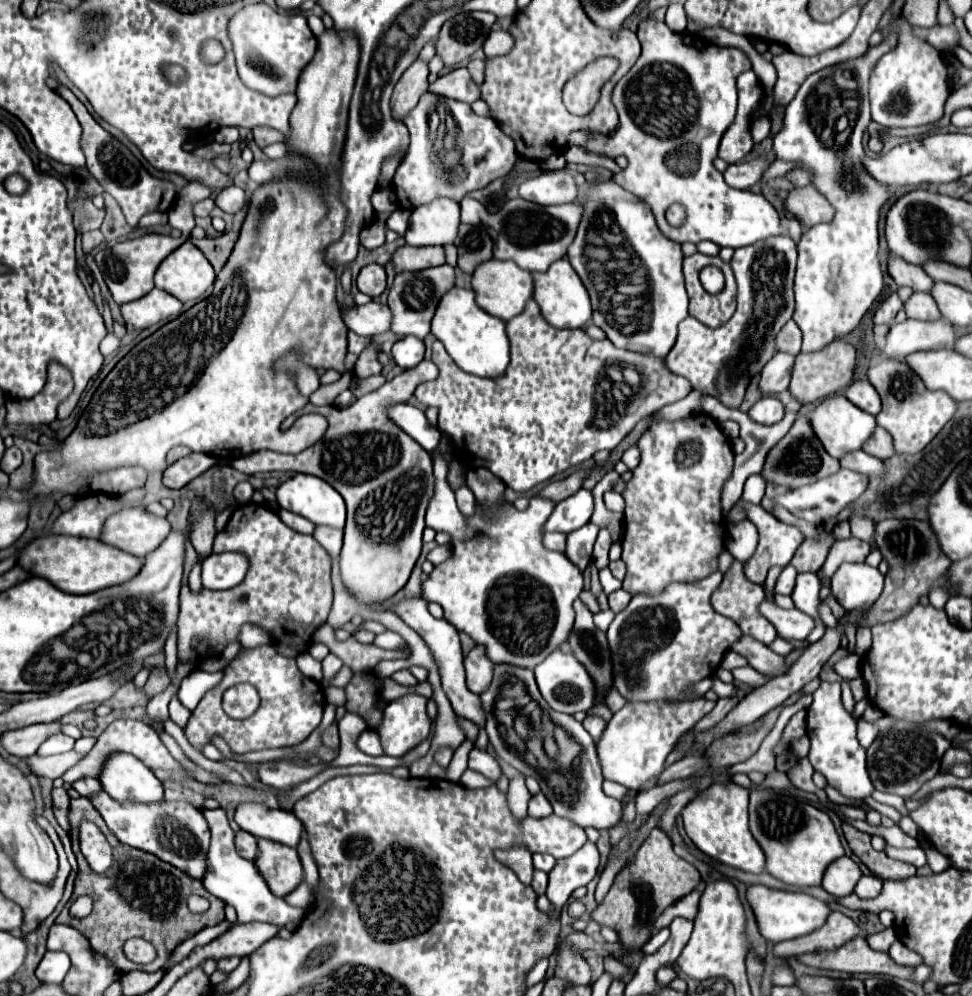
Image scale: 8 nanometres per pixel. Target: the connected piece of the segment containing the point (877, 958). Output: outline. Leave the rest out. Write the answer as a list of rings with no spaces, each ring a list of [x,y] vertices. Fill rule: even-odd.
[[[855,936],[851,944],[843,944],[843,948],[837,948],[835,952],[809,952],[795,958],[811,968],[821,968],[821,970],[841,970],[849,974],[853,972],[889,974],[911,980],[909,966],[899,966],[889,958],[889,954],[871,950],[863,936]]]

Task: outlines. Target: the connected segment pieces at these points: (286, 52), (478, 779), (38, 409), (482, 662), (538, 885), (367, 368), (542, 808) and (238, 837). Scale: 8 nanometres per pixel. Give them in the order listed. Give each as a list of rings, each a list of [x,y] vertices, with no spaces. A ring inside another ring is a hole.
[[[265,2],[241,8],[229,20],[227,32],[237,58],[239,78],[247,88],[267,96],[295,92],[301,70],[317,50],[317,38],[309,30],[303,14],[279,14]]]
[[[465,770],[463,776],[461,776],[461,784],[463,784],[465,788],[485,788],[485,786],[489,786],[491,782],[489,782],[483,774],[479,774],[479,772]]]
[[[51,362],[47,366],[47,384],[43,392],[31,399],[21,399],[19,413],[12,408],[15,402],[6,401],[6,423],[9,424],[51,424],[57,418],[57,406],[71,394],[73,380],[71,372],[63,368],[59,362]]]
[[[479,644],[465,656],[463,660],[465,666],[465,676],[467,676],[467,688],[475,694],[483,694],[487,690],[487,684],[491,684],[493,676],[493,662],[487,660],[485,648]]]
[[[535,870],[535,872],[533,872],[533,882],[531,882],[531,886],[533,886],[533,890],[535,890],[537,894],[545,894],[547,874],[541,872],[541,870]]]
[[[369,344],[357,358],[355,362],[355,374],[357,378],[367,378],[367,376],[373,376],[373,374],[381,374],[381,364],[377,360],[377,354],[381,352],[381,346],[379,344]]]
[[[541,792],[531,798],[531,802],[529,802],[529,816],[533,816],[533,818],[545,818],[551,812],[553,812],[553,808],[551,808],[551,804],[545,800],[545,796]]]
[[[245,830],[235,832],[235,850],[239,852],[241,858],[245,860],[255,860],[257,854],[257,838],[247,834]]]

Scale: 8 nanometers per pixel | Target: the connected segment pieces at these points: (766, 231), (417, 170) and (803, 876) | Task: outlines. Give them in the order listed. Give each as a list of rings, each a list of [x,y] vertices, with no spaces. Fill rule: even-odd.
[[[655,18],[641,20],[637,36],[643,48],[641,56],[635,62],[635,66],[615,84],[611,96],[619,112],[619,128],[607,136],[583,130],[589,136],[585,148],[589,152],[599,152],[613,159],[623,154],[629,160],[629,166],[623,172],[613,174],[615,184],[619,184],[639,200],[647,202],[653,210],[659,230],[679,244],[699,244],[703,240],[711,240],[719,246],[741,248],[755,244],[757,240],[781,234],[781,220],[775,208],[761,194],[753,194],[751,190],[729,188],[723,180],[723,174],[713,166],[721,136],[735,118],[735,80],[739,72],[751,70],[751,62],[745,56],[745,52],[733,46],[717,46],[705,42],[703,38],[691,32],[677,34],[669,30],[665,22],[659,22]],[[673,202],[681,202],[687,208],[687,222],[681,228],[671,228],[665,220],[665,210]]]
[[[431,92],[421,96],[419,104],[405,118],[405,126],[409,128],[411,142],[393,176],[397,206],[405,210],[413,210],[435,198],[461,202],[465,194],[507,176],[519,158],[513,140],[491,118],[477,116],[465,102],[447,100]]]
[[[753,788],[749,800],[749,828],[765,852],[765,870],[787,884],[819,886],[825,868],[845,854],[831,818],[823,810],[787,792]]]

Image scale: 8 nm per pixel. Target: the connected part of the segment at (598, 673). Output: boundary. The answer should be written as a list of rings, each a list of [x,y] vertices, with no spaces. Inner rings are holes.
[[[581,600],[573,604],[577,618],[573,632],[569,636],[569,644],[573,648],[575,658],[587,668],[597,686],[597,702],[603,702],[603,692],[613,684],[611,676],[611,652],[607,646],[607,638],[593,624],[593,614]]]

